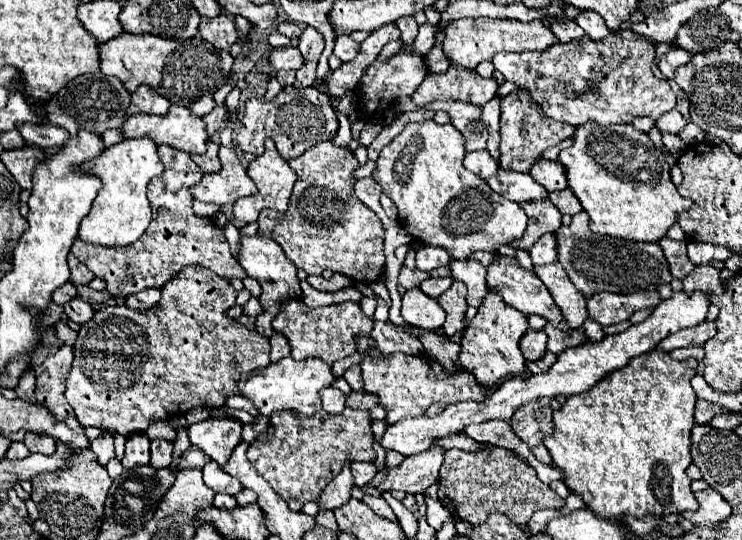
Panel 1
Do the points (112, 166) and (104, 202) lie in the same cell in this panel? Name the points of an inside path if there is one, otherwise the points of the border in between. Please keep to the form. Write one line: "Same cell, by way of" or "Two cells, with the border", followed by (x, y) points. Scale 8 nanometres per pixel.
Same cell, by way of (114, 187)

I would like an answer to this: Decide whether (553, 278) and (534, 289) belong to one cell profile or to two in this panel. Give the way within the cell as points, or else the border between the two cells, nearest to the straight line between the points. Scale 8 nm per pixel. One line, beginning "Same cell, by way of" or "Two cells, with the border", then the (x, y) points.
Two cells, with the border (533, 271), (543, 281), (549, 293), (553, 296), (570, 330)

